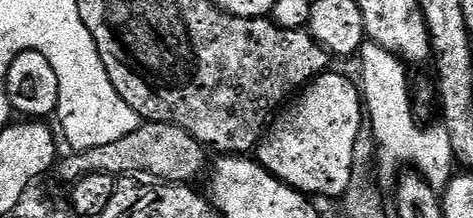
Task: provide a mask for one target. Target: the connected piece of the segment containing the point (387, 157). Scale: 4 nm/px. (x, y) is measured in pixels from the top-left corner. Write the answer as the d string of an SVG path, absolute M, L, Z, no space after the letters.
M366 40L357 54L361 60L361 81L363 107L367 123L376 140L375 177L378 184L391 187L401 173L401 163L411 166L420 173L435 192L444 192L455 175L456 161L451 146L451 135L443 123L423 127L413 117L413 93L409 91L406 64L400 57L375 42Z

